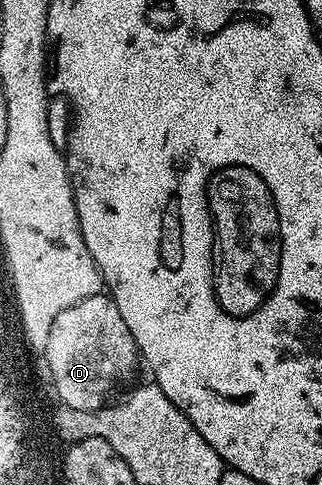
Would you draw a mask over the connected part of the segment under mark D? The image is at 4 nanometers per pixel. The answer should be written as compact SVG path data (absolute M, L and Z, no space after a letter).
M106 293L94 294L65 308L53 328L49 328L47 348L59 392L71 406L98 406L103 398L112 399L114 390L131 374L131 365L137 362L135 341L121 320L121 311Z

